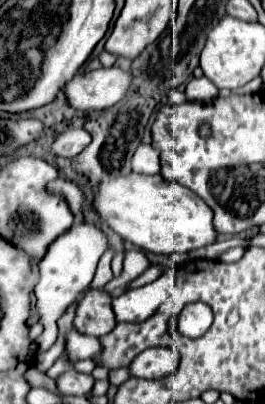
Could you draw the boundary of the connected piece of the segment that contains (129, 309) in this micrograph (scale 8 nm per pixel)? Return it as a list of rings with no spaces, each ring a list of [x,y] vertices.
[[[174,269],[163,273],[151,284],[127,290],[113,298],[113,312],[117,322],[145,322],[165,302],[170,284],[175,284]]]

